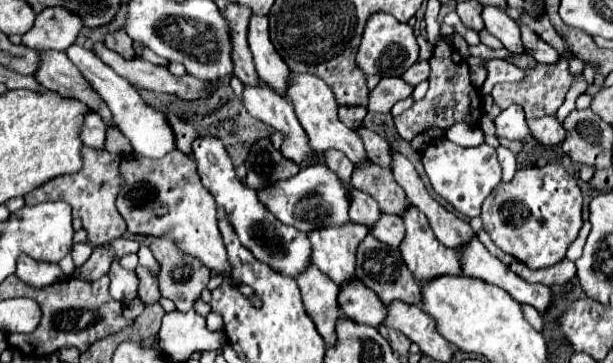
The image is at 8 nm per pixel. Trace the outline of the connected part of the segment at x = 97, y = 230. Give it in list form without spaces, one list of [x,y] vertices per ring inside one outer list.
[[[81,147],[81,159],[83,167],[81,171],[73,175],[59,175],[55,179],[49,179],[41,187],[33,189],[25,201],[27,205],[37,205],[43,201],[67,201],[73,207],[73,217],[81,219],[83,229],[87,231],[87,239],[93,247],[109,243],[117,237],[121,237],[127,231],[127,225],[123,217],[119,215],[115,207],[115,199],[119,195],[119,189],[123,185],[123,179],[119,175],[119,155],[111,155],[105,149],[91,149],[91,147]]]

